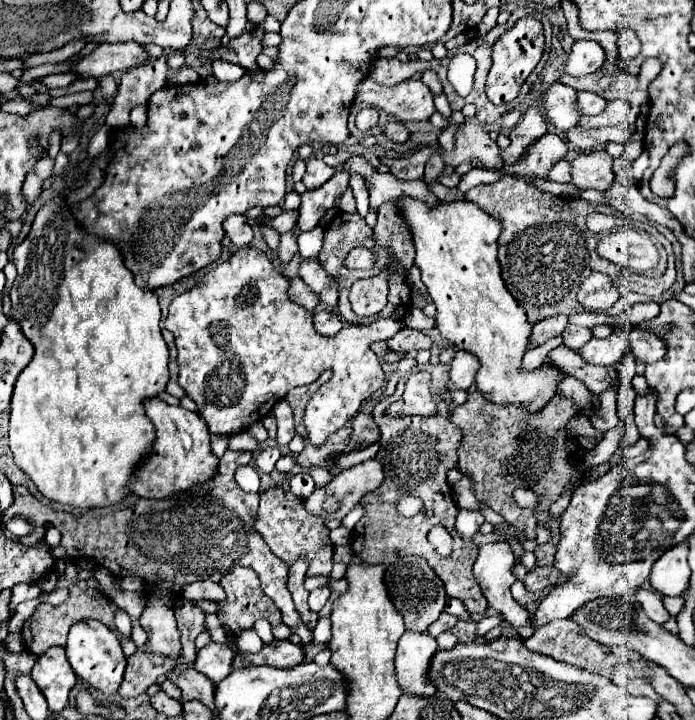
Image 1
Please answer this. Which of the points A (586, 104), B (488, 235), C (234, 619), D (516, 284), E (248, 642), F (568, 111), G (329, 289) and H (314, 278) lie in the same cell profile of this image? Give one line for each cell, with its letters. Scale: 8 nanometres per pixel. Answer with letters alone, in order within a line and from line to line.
A
B
C
D
E
F
G H

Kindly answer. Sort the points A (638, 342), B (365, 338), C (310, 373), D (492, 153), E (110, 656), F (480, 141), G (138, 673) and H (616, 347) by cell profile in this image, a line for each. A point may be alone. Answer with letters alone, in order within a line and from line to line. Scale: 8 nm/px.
A
B C
D F
E
G
H

